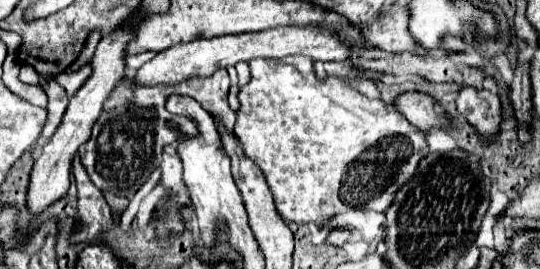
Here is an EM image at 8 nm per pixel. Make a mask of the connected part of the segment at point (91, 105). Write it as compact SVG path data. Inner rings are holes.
M126 25L124 29L118 29L110 37L102 37L98 43L98 49L92 59L92 77L72 95L68 109L64 113L64 119L60 127L56 129L52 141L42 147L40 157L36 159L36 165L30 175L30 187L28 187L28 209L32 213L40 213L46 207L50 207L54 201L58 201L62 195L66 195L68 185L70 185L70 165L72 157L76 155L78 147L90 139L90 129L96 123L96 119L102 115L102 105L118 85L118 81L124 77L124 47L132 39L132 29Z

